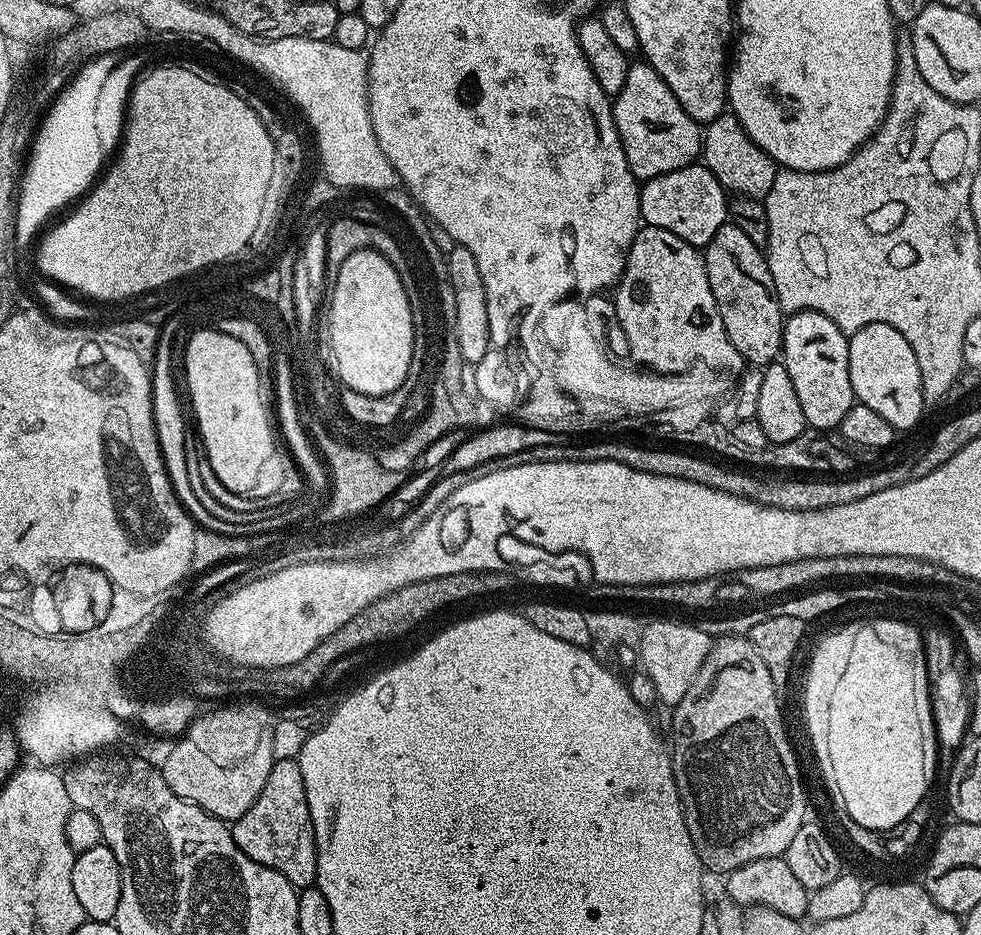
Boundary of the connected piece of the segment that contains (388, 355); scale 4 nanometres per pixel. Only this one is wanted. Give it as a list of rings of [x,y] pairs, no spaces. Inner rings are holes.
[[[373,248],[358,250],[342,262],[342,270],[338,270],[338,278],[331,285],[330,296],[331,292],[328,340],[332,343],[330,355],[340,381],[350,390],[358,390],[358,394],[367,396],[381,396],[390,394],[390,390],[398,390],[410,370],[413,334],[410,302],[394,266]]]

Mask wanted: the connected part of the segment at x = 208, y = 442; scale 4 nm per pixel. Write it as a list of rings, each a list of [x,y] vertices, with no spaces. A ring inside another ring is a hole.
[[[216,332],[196,336],[192,348],[188,348],[186,387],[192,395],[196,427],[204,440],[210,466],[218,474],[218,482],[247,500],[267,501],[267,496],[274,495],[284,484],[286,456],[272,444],[268,416],[264,416],[264,404],[260,404],[260,392],[256,392],[256,368],[252,368],[248,352],[236,340],[216,336]]]

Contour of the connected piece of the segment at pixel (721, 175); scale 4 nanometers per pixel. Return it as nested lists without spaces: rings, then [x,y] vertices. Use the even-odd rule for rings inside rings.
[[[728,110],[718,118],[708,121],[703,129],[702,163],[714,174],[714,178],[718,178],[725,193],[748,196],[751,200],[758,201],[763,201],[770,186],[774,186],[778,171],[776,161],[770,158],[770,154],[766,154],[766,150],[762,150],[762,146],[752,141],[739,118]]]

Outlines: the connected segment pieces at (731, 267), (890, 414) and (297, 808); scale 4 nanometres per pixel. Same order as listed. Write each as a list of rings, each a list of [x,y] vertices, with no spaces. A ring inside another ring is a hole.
[[[726,222],[710,238],[710,242],[702,249],[706,278],[710,282],[710,290],[714,294],[714,302],[718,302],[718,314],[722,314],[722,326],[726,326],[726,334],[738,350],[748,366],[767,366],[781,355],[784,346],[784,322],[786,314],[780,308],[780,303],[774,290],[774,278],[770,278],[770,266],[767,255],[762,251],[761,245],[750,242],[742,230],[734,222]]]
[[[868,324],[862,330],[848,336],[848,365],[850,366],[850,386],[853,397],[859,403],[870,406],[870,410],[882,414],[886,422],[896,429],[897,433],[904,434],[907,428],[912,428],[924,416],[926,401],[922,394],[922,374],[918,374],[918,358],[914,358],[914,350],[894,326],[885,324]]]
[[[295,759],[280,760],[268,768],[262,794],[258,794],[254,806],[250,806],[242,818],[234,821],[231,830],[234,842],[254,862],[278,870],[297,890],[315,885],[316,835],[302,770]]]

